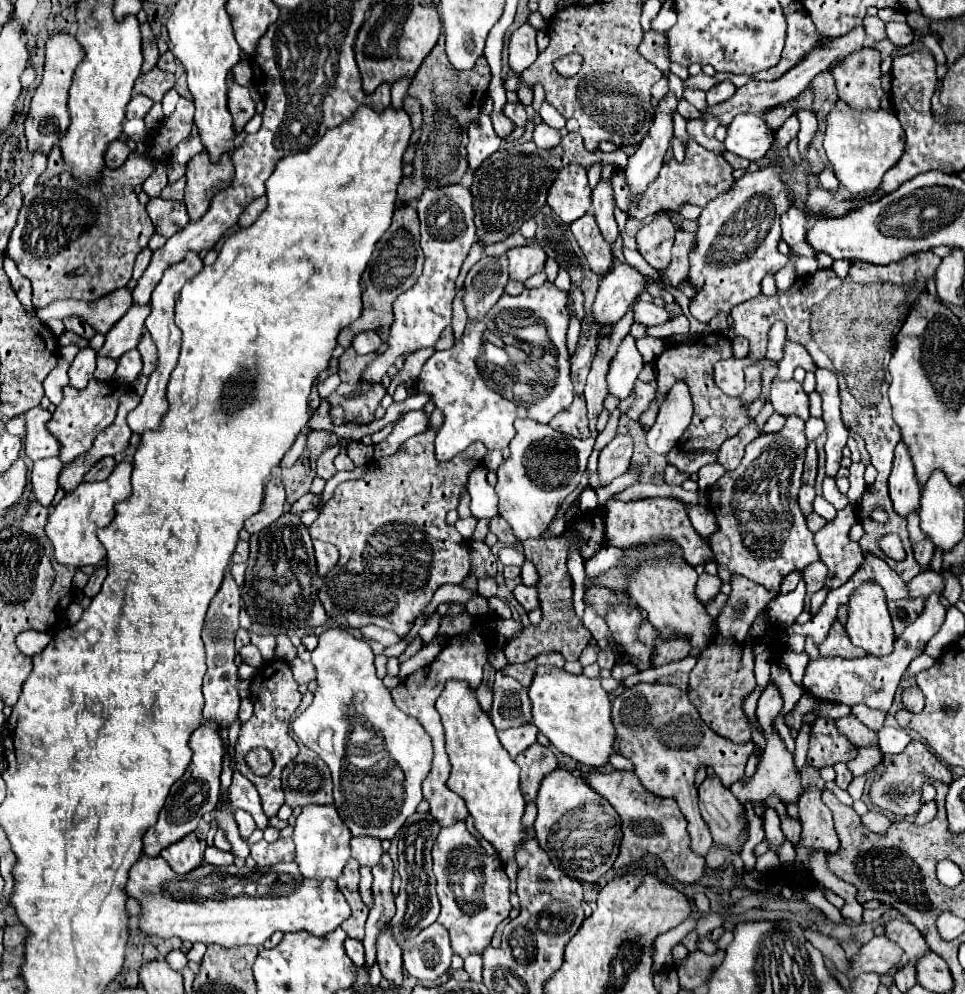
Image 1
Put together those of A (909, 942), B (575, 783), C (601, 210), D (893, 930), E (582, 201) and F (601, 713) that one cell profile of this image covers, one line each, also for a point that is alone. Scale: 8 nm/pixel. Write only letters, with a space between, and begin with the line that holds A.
A D
B
C
E
F

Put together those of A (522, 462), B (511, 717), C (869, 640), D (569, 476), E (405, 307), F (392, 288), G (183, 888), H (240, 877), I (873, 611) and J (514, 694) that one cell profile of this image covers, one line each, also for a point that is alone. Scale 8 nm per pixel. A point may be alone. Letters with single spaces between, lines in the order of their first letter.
A D
B J
C I
E
F
G H

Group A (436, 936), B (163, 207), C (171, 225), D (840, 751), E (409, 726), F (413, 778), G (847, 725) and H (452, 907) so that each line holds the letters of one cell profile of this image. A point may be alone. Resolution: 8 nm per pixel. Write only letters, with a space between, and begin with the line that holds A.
A
B C
D
E F
G
H

